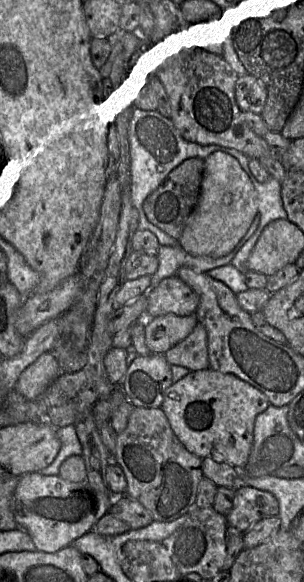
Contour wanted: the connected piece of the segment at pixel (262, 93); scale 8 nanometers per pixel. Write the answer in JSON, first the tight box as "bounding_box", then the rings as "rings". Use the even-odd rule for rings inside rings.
{"bounding_box":[235,63,267,113],"rings":[[[242,63],[237,67],[238,79],[235,84],[236,101],[240,109],[261,113],[267,99],[267,88],[262,80],[247,73]]]}

